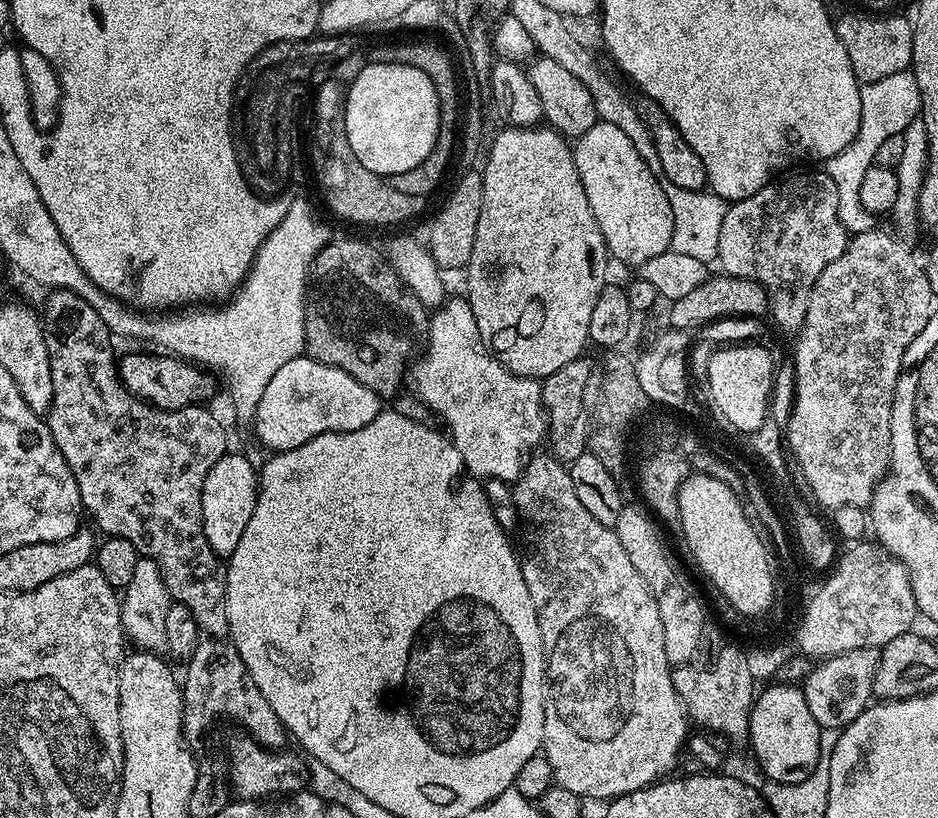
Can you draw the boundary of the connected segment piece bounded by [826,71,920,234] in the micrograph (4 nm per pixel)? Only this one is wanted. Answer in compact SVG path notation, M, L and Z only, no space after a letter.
M911 71L890 74L890 78L861 84L860 97L862 98L862 114L854 142L850 142L846 150L834 154L834 158L826 162L828 177L834 181L834 186L838 189L838 216L844 227L852 234L871 232L878 224L877 217L872 216L858 198L866 170L870 170L876 163L878 146L882 146L886 138L899 132L904 133L910 126L910 122L917 120L920 115L918 85Z

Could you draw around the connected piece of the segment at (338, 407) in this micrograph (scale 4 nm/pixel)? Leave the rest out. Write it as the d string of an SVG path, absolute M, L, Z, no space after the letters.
M305 354L286 362L286 366L282 366L282 370L278 370L274 378L270 378L270 386L266 386L266 394L262 394L262 402L258 402L254 421L257 436L255 439L273 453L289 452L327 432L362 430L362 426L374 422L380 411L382 411L382 400L374 390L362 386L362 382L346 374L346 370L323 364Z

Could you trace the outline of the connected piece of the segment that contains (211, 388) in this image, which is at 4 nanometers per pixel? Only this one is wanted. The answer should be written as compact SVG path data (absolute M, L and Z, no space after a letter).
M132 352L119 359L120 380L135 396L152 407L184 409L205 403L216 390L216 379L199 365L162 352Z

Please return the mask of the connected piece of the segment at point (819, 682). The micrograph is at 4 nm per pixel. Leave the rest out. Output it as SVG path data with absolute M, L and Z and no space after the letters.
M863 648L862 650L846 650L837 656L829 656L821 659L820 664L811 669L808 675L802 681L806 706L810 706L810 714L814 714L814 722L820 724L821 729L843 730L858 714L862 714L873 699L874 693L872 686L874 684L874 674L878 670L880 661L879 648Z

